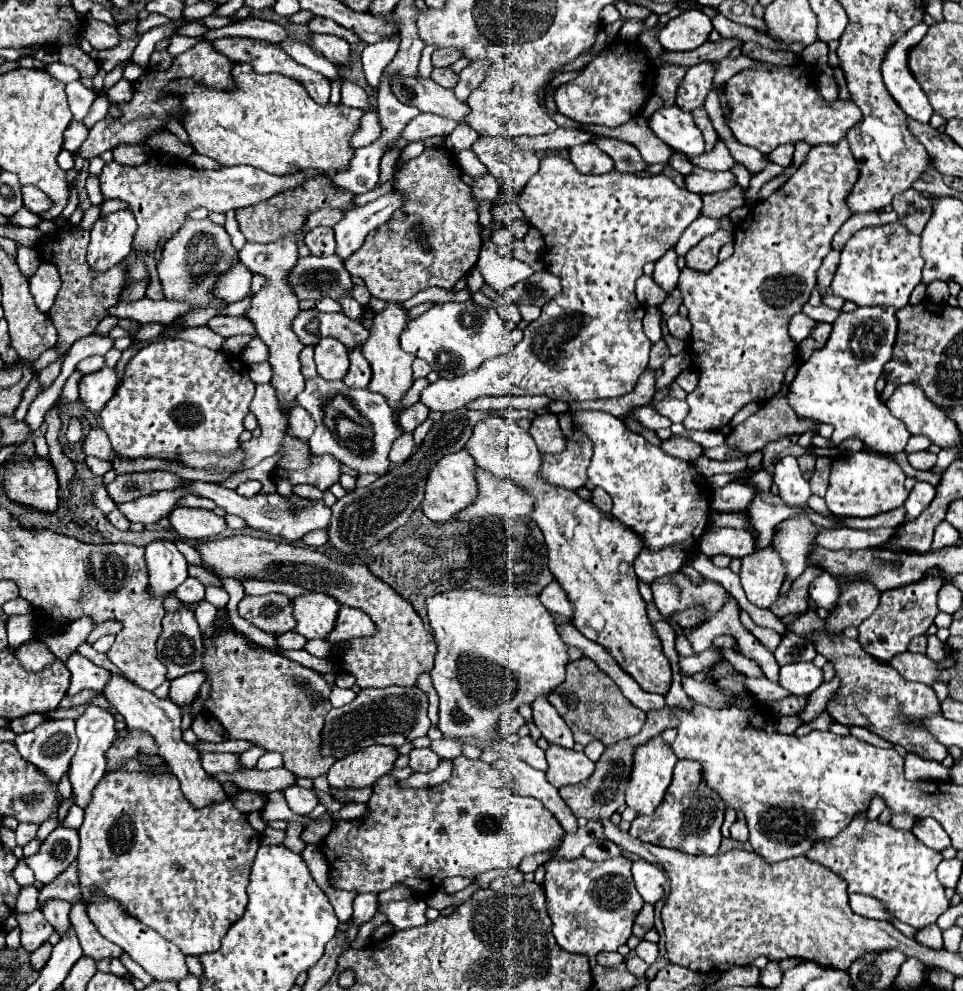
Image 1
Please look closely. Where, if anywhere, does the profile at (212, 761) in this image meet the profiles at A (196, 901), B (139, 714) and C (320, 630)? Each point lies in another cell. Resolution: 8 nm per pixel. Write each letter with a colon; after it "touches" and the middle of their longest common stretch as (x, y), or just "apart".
A: apart
B: touches (201, 767)
C: apart

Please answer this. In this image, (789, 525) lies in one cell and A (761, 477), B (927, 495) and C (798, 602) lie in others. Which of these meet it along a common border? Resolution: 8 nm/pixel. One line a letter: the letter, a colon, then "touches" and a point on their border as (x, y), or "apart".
A: touches (789, 517)
B: apart
C: touches (791, 581)

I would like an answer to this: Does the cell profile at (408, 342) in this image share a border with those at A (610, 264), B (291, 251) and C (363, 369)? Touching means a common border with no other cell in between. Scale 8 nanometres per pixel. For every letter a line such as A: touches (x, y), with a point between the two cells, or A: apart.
A: touches (471, 370)
B: apart
C: apart

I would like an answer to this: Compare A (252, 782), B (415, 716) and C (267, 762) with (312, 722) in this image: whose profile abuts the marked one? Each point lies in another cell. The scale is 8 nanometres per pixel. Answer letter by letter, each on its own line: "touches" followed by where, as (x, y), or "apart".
A: touches (290, 770)
B: touches (320, 739)
C: touches (279, 754)

